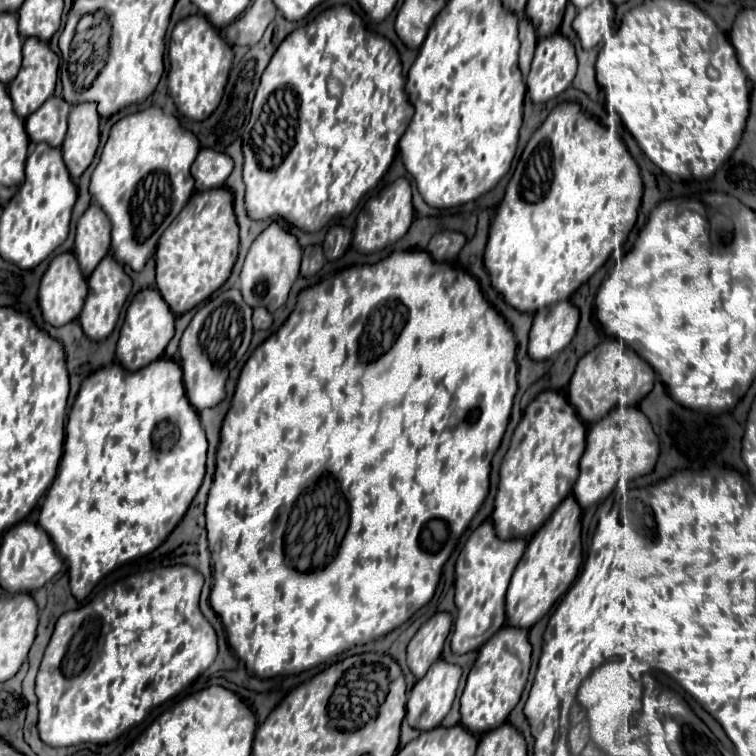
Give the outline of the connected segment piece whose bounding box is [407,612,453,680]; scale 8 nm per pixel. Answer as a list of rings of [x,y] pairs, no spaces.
[[[439,612],[433,618],[429,618],[411,638],[407,646],[407,664],[417,680],[425,676],[433,662],[439,660],[443,644],[451,632],[451,624],[453,624],[451,614]]]

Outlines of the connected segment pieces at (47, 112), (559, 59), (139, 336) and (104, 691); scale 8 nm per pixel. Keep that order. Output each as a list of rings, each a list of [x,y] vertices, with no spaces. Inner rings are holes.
[[[51,96],[49,100],[45,100],[45,104],[25,120],[31,142],[45,142],[51,148],[59,148],[67,132],[69,110],[71,106],[61,96]]]
[[[563,34],[539,38],[531,72],[527,78],[527,94],[531,102],[545,104],[563,94],[577,74],[577,56],[573,44]]]
[[[155,288],[141,290],[127,308],[127,316],[117,342],[117,362],[129,372],[141,370],[145,368],[145,364],[151,364],[153,360],[159,360],[165,354],[165,348],[173,338],[173,334],[175,334],[175,314],[169,310],[161,294]]]
[[[169,566],[159,576],[151,570],[131,576],[79,610],[65,612],[55,626],[37,674],[39,738],[53,748],[83,742],[109,744],[131,726],[141,724],[155,706],[175,698],[197,680],[217,658],[215,630],[199,610],[201,588],[203,576],[197,570]]]

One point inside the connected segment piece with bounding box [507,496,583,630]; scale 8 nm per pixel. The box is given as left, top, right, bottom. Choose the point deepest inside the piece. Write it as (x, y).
(550, 564)

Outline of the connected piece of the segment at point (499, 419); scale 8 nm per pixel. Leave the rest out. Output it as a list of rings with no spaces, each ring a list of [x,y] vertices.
[[[413,250],[411,252],[393,252],[391,256],[387,256],[385,260],[377,262],[377,264],[351,266],[351,268],[347,268],[343,272],[337,272],[335,276],[331,276],[327,280],[321,280],[313,288],[307,288],[307,290],[303,290],[299,294],[297,306],[291,312],[291,316],[287,318],[287,322],[251,354],[251,358],[247,360],[247,364],[243,366],[243,370],[239,374],[235,396],[231,400],[231,408],[229,408],[229,412],[225,416],[225,422],[223,422],[223,428],[221,428],[221,444],[219,444],[219,450],[217,450],[217,470],[215,470],[215,478],[213,478],[213,484],[211,484],[211,496],[207,498],[207,508],[205,508],[205,520],[207,520],[207,532],[209,532],[209,550],[211,550],[211,558],[213,558],[213,590],[211,590],[209,602],[211,602],[211,608],[217,612],[217,616],[221,618],[223,626],[225,626],[229,646],[245,662],[247,670],[251,670],[259,678],[301,674],[301,672],[305,672],[309,668],[315,668],[319,664],[325,664],[329,660],[333,660],[335,656],[349,650],[351,646],[367,644],[371,640],[387,636],[397,626],[407,622],[421,606],[425,606],[433,598],[435,588],[437,588],[439,578],[441,578],[443,564],[447,562],[447,558],[455,550],[461,534],[465,532],[465,528],[469,526],[469,522],[473,520],[473,516],[477,514],[479,506],[483,504],[483,500],[485,500],[485,496],[489,492],[491,460],[493,460],[493,456],[495,456],[495,452],[497,452],[497,448],[501,444],[503,434],[505,434],[509,414],[511,414],[511,404],[513,404],[513,398],[517,394],[515,350],[517,350],[517,342],[515,342],[513,330],[503,320],[503,316],[495,308],[491,308],[491,304],[483,298],[475,278],[469,276],[465,270],[453,266],[453,264],[435,262],[427,252],[413,252]]]

